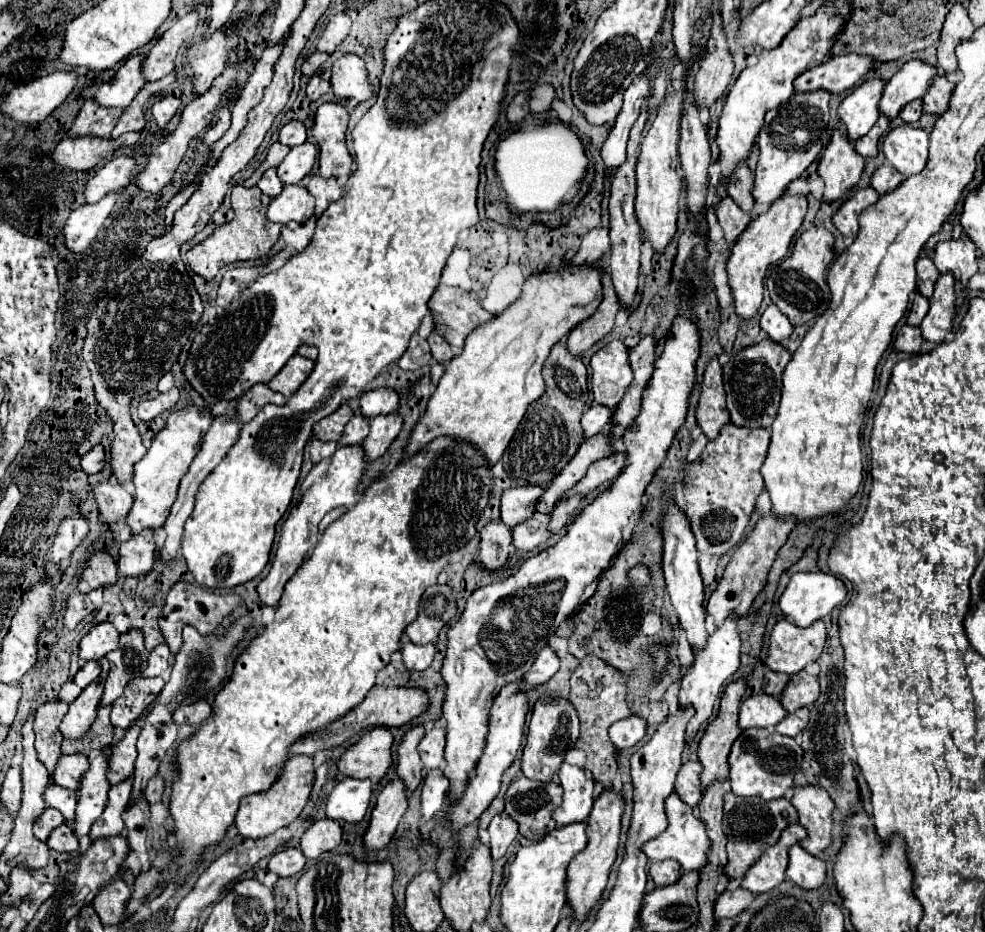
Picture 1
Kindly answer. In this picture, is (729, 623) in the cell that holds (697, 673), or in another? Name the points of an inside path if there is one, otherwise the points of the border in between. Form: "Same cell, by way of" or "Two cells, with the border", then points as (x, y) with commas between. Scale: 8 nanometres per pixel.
Same cell, by way of (714, 649)

